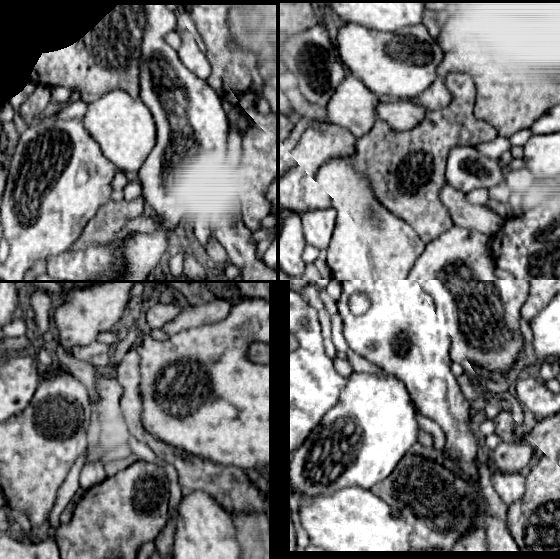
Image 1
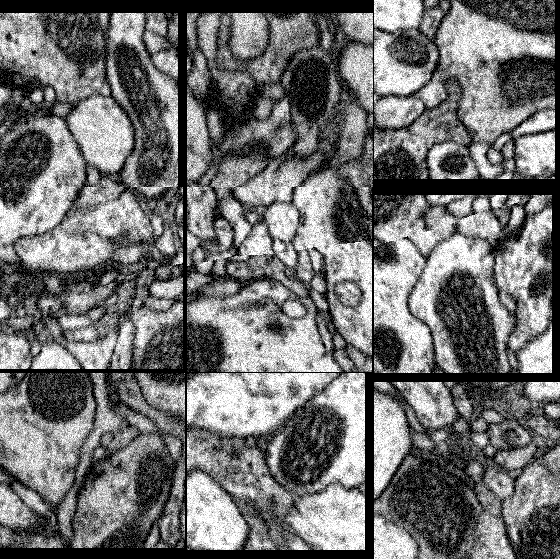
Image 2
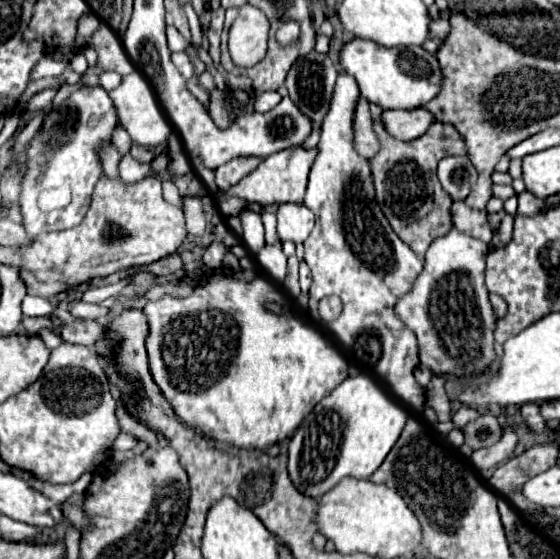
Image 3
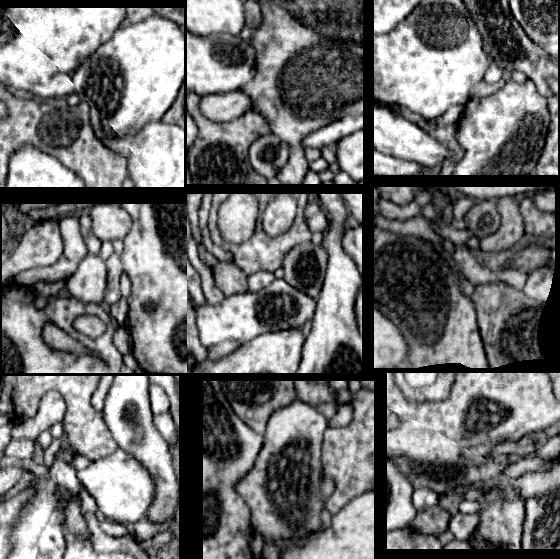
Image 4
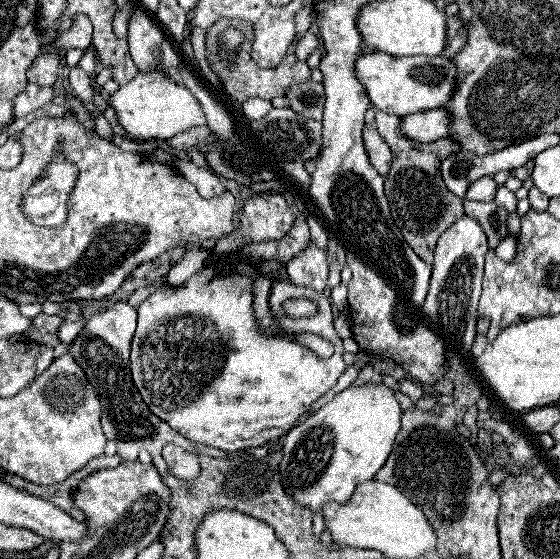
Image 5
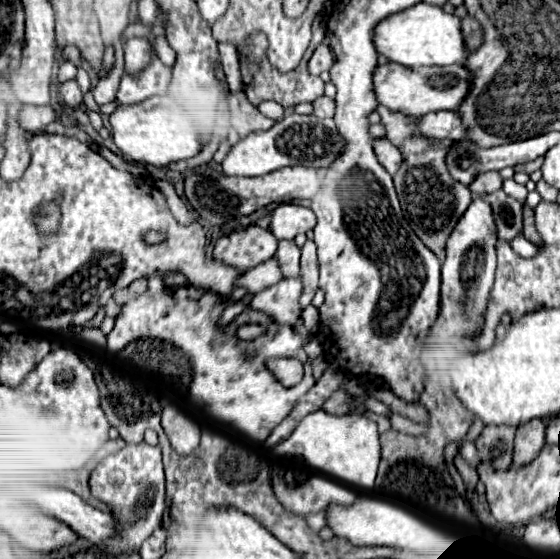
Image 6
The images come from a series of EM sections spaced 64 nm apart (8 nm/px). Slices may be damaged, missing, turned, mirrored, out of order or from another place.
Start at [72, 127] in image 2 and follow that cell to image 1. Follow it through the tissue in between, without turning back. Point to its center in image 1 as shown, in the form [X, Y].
[124, 126]

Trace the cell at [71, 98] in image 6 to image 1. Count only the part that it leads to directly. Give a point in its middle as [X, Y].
[57, 179]

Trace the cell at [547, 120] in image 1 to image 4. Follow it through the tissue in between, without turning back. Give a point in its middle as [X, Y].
[332, 134]

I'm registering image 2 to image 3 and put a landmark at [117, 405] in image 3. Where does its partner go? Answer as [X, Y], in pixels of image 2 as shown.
[100, 404]

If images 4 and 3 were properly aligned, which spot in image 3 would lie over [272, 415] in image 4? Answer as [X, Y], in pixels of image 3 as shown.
[434, 238]

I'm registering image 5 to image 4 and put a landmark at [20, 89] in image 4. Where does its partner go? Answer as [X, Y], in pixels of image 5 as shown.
[206, 446]

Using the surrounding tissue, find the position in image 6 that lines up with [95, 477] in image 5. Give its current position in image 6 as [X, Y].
[106, 462]

